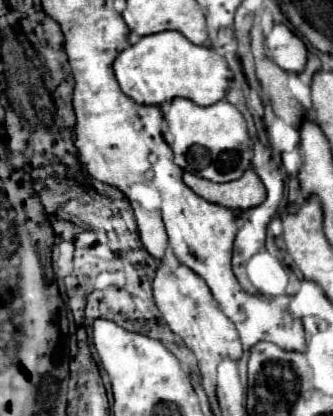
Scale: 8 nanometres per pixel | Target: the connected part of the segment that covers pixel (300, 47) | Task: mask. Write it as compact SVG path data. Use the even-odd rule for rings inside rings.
M275 24L265 38L269 58L283 70L299 74L305 70L307 50L299 36L295 36L287 26Z

